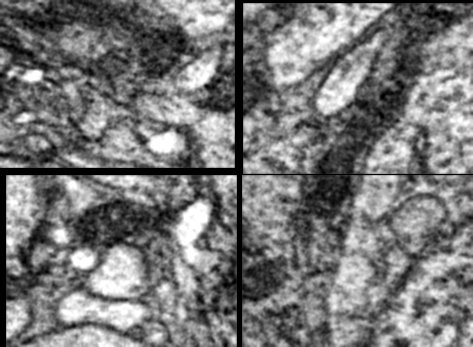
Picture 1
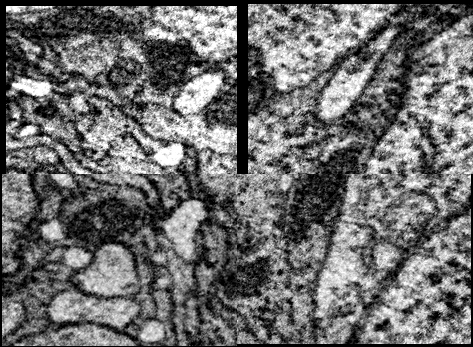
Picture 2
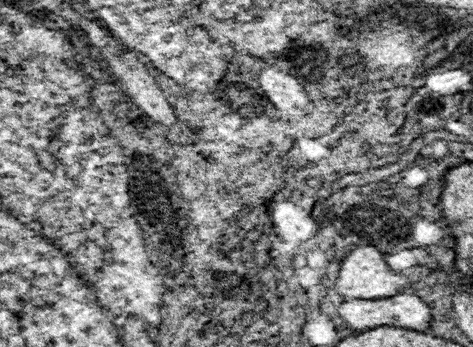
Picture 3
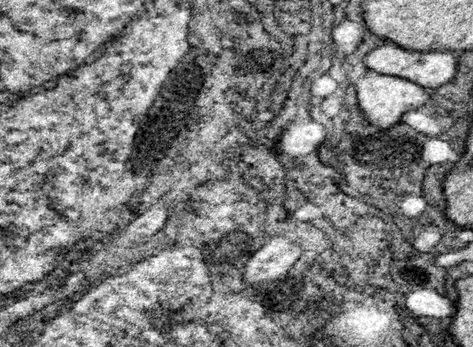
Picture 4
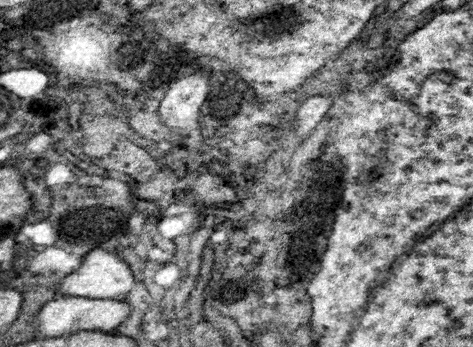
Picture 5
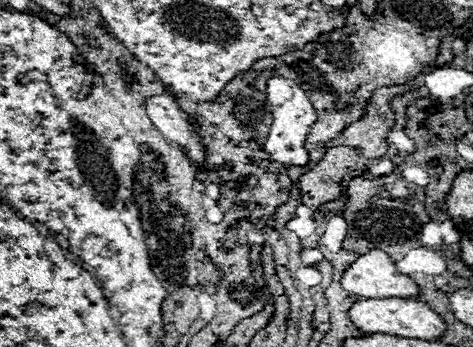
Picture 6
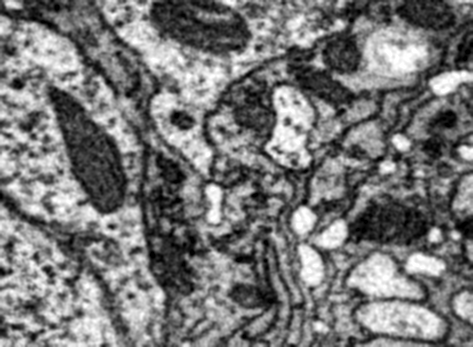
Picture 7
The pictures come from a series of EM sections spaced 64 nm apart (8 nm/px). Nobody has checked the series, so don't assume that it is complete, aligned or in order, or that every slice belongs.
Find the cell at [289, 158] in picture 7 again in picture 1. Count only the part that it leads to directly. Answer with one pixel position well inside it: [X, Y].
[205, 70]

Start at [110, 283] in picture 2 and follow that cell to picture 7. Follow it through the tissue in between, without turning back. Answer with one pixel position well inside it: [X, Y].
[378, 276]

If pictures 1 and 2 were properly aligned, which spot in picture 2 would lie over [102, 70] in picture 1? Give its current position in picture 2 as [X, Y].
[109, 82]

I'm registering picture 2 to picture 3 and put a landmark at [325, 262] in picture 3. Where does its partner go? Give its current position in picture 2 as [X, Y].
[148, 260]

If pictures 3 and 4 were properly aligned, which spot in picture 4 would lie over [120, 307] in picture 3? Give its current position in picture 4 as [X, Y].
[148, 21]

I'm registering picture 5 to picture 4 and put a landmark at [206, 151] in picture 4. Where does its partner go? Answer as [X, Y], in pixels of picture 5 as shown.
[271, 190]

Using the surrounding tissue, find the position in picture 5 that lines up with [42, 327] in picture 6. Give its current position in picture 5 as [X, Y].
[430, 327]

